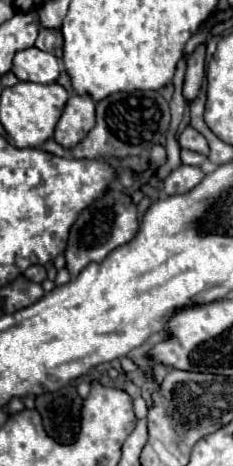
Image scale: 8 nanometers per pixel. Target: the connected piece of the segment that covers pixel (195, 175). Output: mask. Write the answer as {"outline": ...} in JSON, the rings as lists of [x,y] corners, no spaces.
{"outline":[[[181,164],[177,170],[173,170],[173,172],[167,176],[167,180],[163,182],[163,190],[165,190],[169,196],[185,194],[185,192],[189,192],[193,186],[197,186],[197,182],[201,182],[203,176],[205,176],[205,174],[203,174],[201,168]]]}

